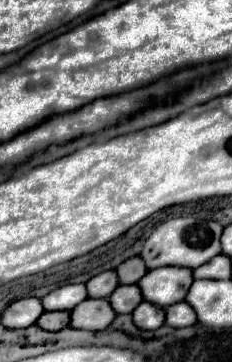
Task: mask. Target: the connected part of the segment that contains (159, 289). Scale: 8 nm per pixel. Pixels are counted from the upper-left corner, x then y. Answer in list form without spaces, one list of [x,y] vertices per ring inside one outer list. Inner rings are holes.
[[[159,267],[159,269],[151,269],[137,285],[141,287],[143,299],[161,307],[169,307],[173,303],[179,303],[187,297],[189,287],[193,283],[193,271],[187,267]]]

